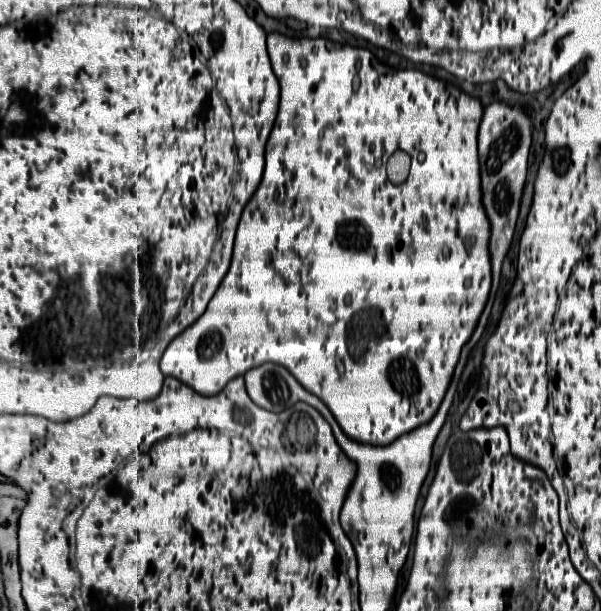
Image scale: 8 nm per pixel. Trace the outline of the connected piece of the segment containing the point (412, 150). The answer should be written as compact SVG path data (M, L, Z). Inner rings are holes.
M271 33L267 35L267 51L281 85L281 103L275 129L267 141L265 173L257 191L243 209L235 237L231 271L227 271L221 287L217 289L217 295L213 295L209 301L209 311L205 311L205 315L201 315L201 319L197 319L189 331L183 331L177 335L177 339L173 339L173 343L169 343L165 355L161 357L161 371L163 375L171 375L189 385L201 395L217 395L231 379L243 375L245 371L267 361L279 363L285 365L309 393L317 395L329 407L347 437L369 445L389 445L399 435L427 423L439 409L453 369L459 361L461 347L471 337L491 289L491 265L487 249L489 221L481 207L477 161L477 129L483 107L477 99L467 97L459 89L455 89L455 95L447 91L445 97L445 83L417 69L405 69L379 77L371 66L373 54L370 50L339 45L323 37L289 39L279 33ZM396 150L411 155L411 173L401 185L387 181L386 162ZM377 153L382 153L381 169L375 167Z

